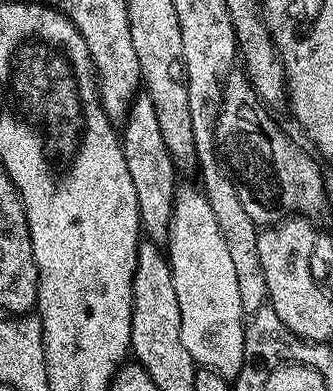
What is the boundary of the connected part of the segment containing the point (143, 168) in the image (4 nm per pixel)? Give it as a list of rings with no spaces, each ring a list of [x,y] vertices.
[[[139,93],[130,104],[130,112],[126,114],[120,127],[120,142],[124,161],[128,165],[128,174],[132,177],[132,185],[136,185],[136,201],[138,202],[138,218],[143,232],[146,231],[153,242],[162,245],[167,242],[170,218],[174,212],[174,170],[176,164],[164,145],[164,137],[160,134],[160,121],[156,117],[156,109],[149,95]]]

